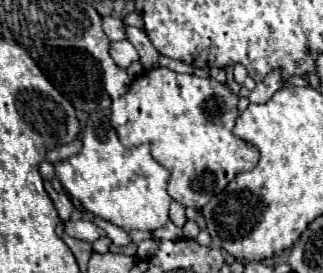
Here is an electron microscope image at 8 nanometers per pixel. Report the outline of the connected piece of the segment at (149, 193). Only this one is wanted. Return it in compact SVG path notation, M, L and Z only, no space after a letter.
M104 109L94 111L86 119L80 153L54 163L54 169L62 187L90 213L118 225L124 231L154 231L168 221L168 207L172 199L166 193L166 183L170 171L152 159L148 145L136 149L124 147L110 123L110 113Z

